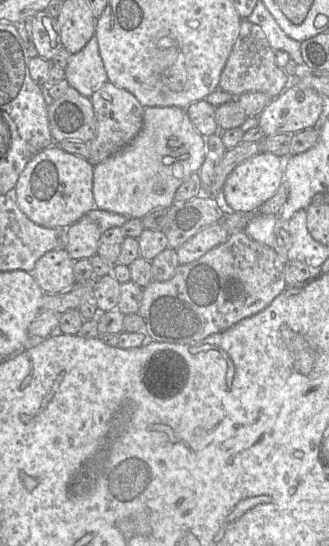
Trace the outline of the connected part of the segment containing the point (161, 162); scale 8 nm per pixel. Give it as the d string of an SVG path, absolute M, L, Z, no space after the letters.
M145 107L143 126L124 148L94 166L95 207L142 219L155 208L169 208L178 187L201 168L206 153L206 138L191 123L185 109Z

